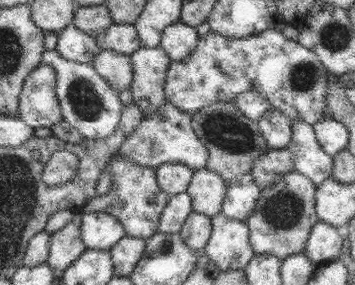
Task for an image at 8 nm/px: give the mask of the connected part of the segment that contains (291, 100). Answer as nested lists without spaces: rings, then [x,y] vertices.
[[[271,29],[255,36],[228,38],[210,30],[189,58],[172,62],[165,95],[174,106],[193,114],[218,101],[234,102],[239,94],[254,91],[269,99],[273,108],[282,111],[292,123],[312,125],[326,115],[328,73],[312,50],[287,39],[281,31]]]

